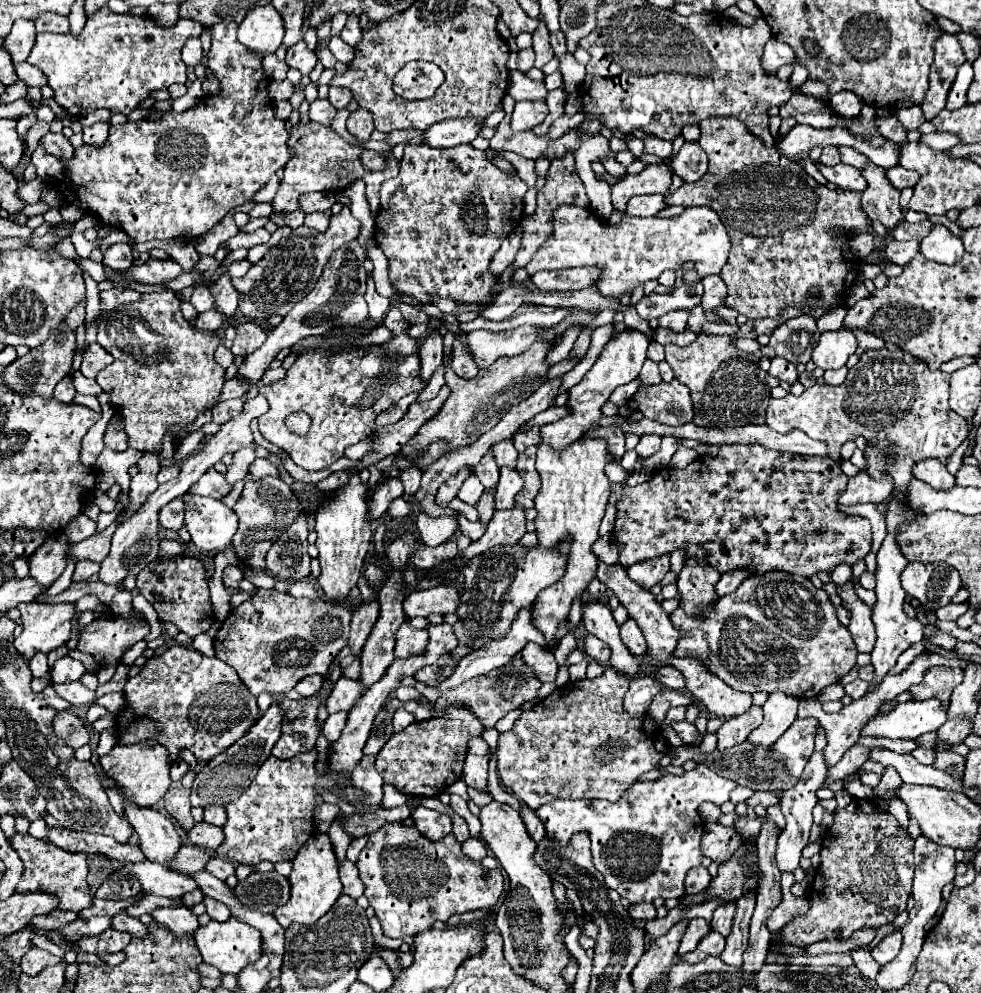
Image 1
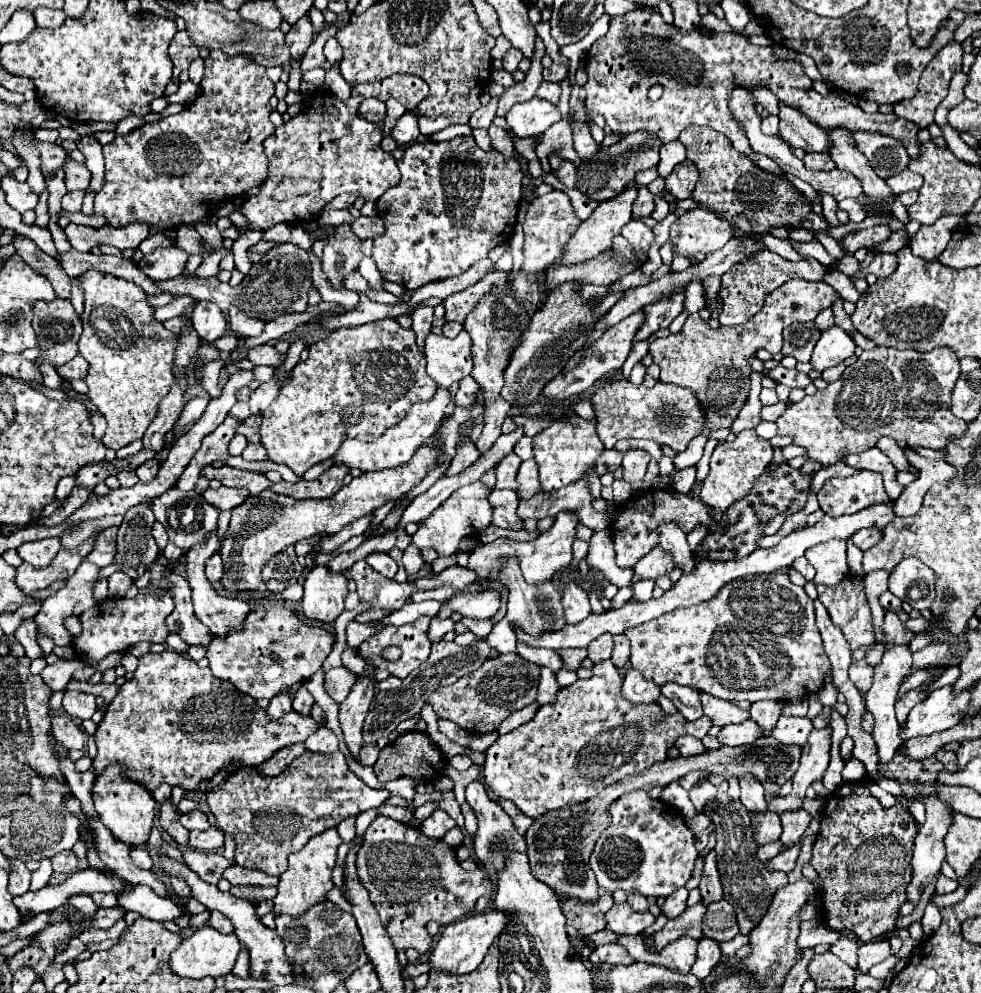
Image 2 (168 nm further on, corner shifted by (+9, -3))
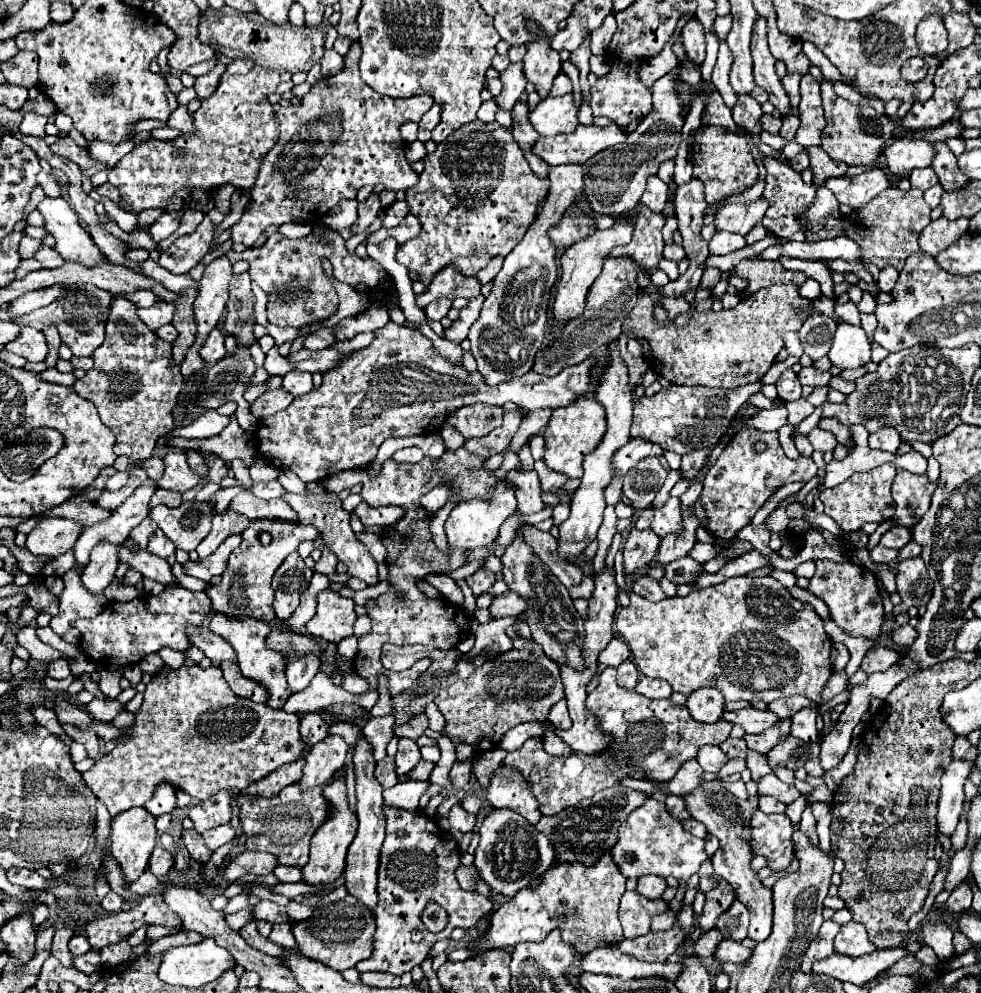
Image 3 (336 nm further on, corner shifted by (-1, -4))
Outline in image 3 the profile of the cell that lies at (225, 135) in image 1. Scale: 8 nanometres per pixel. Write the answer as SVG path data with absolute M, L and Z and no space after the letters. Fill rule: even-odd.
M240 59L230 63L226 72L220 76L220 84L216 92L208 100L202 100L202 106L194 112L192 134L182 134L174 140L156 140L156 138L142 140L140 144L134 146L130 154L126 154L122 160L116 162L116 166L108 176L108 182L120 190L118 206L128 214L140 214L146 208L166 210L170 204L170 198L180 190L186 190L188 194L196 190L214 192L222 184L232 184L238 190L252 192L252 184L256 182L260 164L264 156L270 152L272 144L276 144L278 140L278 120L272 104L268 102L268 94L276 92L278 84L280 84L278 72L268 72L252 60ZM249 72L256 72L255 82L254 78L242 80L242 78L248 78L246 74Z

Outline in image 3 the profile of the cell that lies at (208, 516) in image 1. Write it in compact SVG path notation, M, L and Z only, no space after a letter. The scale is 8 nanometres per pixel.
M186 500L176 508L166 504L150 508L148 520L156 522L176 548L192 552L210 532L214 514L216 512L208 502Z

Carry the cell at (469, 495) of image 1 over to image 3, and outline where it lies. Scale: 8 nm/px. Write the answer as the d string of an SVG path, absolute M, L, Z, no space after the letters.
M496 482L492 492L488 492L488 498L480 500L468 500L468 502L460 502L454 506L454 510L450 512L448 520L446 520L446 536L448 536L448 544L454 548L476 548L476 546L490 546L490 550L494 552L494 556L502 556L504 548L496 546L496 536L498 536L498 528L500 524L516 512L516 496L514 490L508 488L508 484L504 482Z

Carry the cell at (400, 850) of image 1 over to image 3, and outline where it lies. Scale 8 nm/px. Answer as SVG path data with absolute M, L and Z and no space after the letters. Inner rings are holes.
M384 806L384 816L386 816L386 840L380 850L380 866L378 866L378 906L376 906L376 934L374 934L374 952L368 960L362 960L356 964L356 970L368 972L368 970L378 970L378 972L390 972L396 976L402 976L404 972L410 972L414 966L422 964L432 948L434 942L444 940L450 936L450 932L460 926L460 928L472 928L480 918L492 912L492 902L484 898L478 892L466 892L460 888L454 872L460 866L460 850L454 840L454 836L446 830L442 830L434 820L426 818L422 812L408 812L408 810L398 810L398 808L388 808ZM434 900L448 912L448 926L432 934L424 928L420 916L426 908L426 904ZM420 930L424 934L422 942L414 944L410 940L410 932Z

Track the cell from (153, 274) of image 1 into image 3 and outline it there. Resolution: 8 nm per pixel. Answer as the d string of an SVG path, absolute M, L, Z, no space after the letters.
M204 218L198 230L194 230L192 234L180 236L168 250L162 250L158 264L172 274L190 272L208 252L212 236L214 236L214 226L210 218Z

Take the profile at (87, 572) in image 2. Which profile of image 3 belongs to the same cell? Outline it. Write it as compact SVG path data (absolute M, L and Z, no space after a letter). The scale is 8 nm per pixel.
M98 544L90 554L90 564L82 570L80 580L88 592L102 594L104 588L112 584L116 568L118 568L116 546L114 544Z

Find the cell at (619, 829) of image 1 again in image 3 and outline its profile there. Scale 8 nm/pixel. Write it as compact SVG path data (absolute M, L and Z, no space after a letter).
M648 798L648 802L630 812L610 854L622 876L628 880L654 874L660 878L674 876L678 882L688 882L690 876L696 874L700 864L708 858L704 852L704 840L686 832L680 820L668 814L666 804L656 802L654 798Z

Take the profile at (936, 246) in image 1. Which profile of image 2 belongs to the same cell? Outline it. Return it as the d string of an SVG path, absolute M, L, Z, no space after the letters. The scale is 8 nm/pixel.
M946 215L938 219L934 225L922 225L920 231L910 239L910 249L916 257L922 259L936 259L950 241L952 231L962 223L962 217Z

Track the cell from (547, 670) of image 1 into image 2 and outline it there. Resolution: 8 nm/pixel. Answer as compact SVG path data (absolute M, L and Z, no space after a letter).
M542 667L542 675L540 675L540 687L538 687L538 705L544 703L554 703L556 701L556 693L560 691L560 685L554 677L554 673L546 667Z

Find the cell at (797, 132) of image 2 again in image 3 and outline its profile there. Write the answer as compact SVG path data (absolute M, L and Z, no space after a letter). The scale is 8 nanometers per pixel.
M762 16L756 20L754 32L752 32L752 58L754 58L756 84L768 92L770 102L776 106L776 110L780 110L782 116L790 116L792 114L790 98L788 98L780 78L776 76L776 70L774 70L776 58L772 56L768 42L766 42L766 20Z

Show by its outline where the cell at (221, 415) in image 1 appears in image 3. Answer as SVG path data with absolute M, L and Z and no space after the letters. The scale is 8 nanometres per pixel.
M268 390L258 400L254 400L250 412L256 420L264 420L264 418L284 410L292 400L294 400L292 394L288 394L284 390Z

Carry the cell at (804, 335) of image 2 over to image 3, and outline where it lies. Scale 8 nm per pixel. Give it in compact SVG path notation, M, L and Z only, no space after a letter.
M820 314L820 316L810 316L802 324L798 336L800 336L804 352L812 360L818 360L828 354L834 332L836 332L836 322L824 314Z

